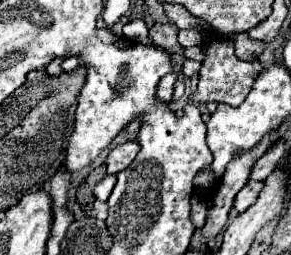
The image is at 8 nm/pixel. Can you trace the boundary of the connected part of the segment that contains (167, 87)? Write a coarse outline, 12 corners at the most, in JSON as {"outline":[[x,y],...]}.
{"outline":[[177,73],[160,80],[156,95],[166,103],[172,101]]}

